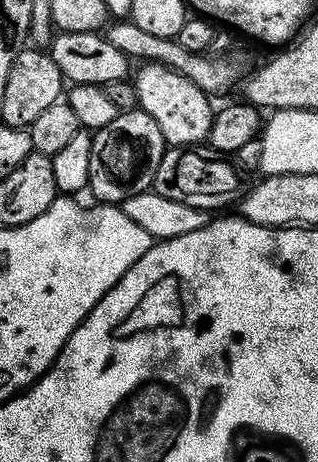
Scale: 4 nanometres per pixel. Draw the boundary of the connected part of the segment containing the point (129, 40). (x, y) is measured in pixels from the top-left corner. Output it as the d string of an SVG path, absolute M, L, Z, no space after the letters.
M130 18L113 19L107 25L106 35L110 46L122 50L122 54L126 54L133 61L162 64L165 68L190 78L190 82L194 82L194 86L198 86L212 98L217 98L216 96L222 95L223 92L230 91L236 83L237 87L245 75L243 66L238 61L232 60L231 55L214 56L203 52L191 52L186 50L186 46L180 44L179 39L146 34L146 30L142 30L142 26L138 26Z

